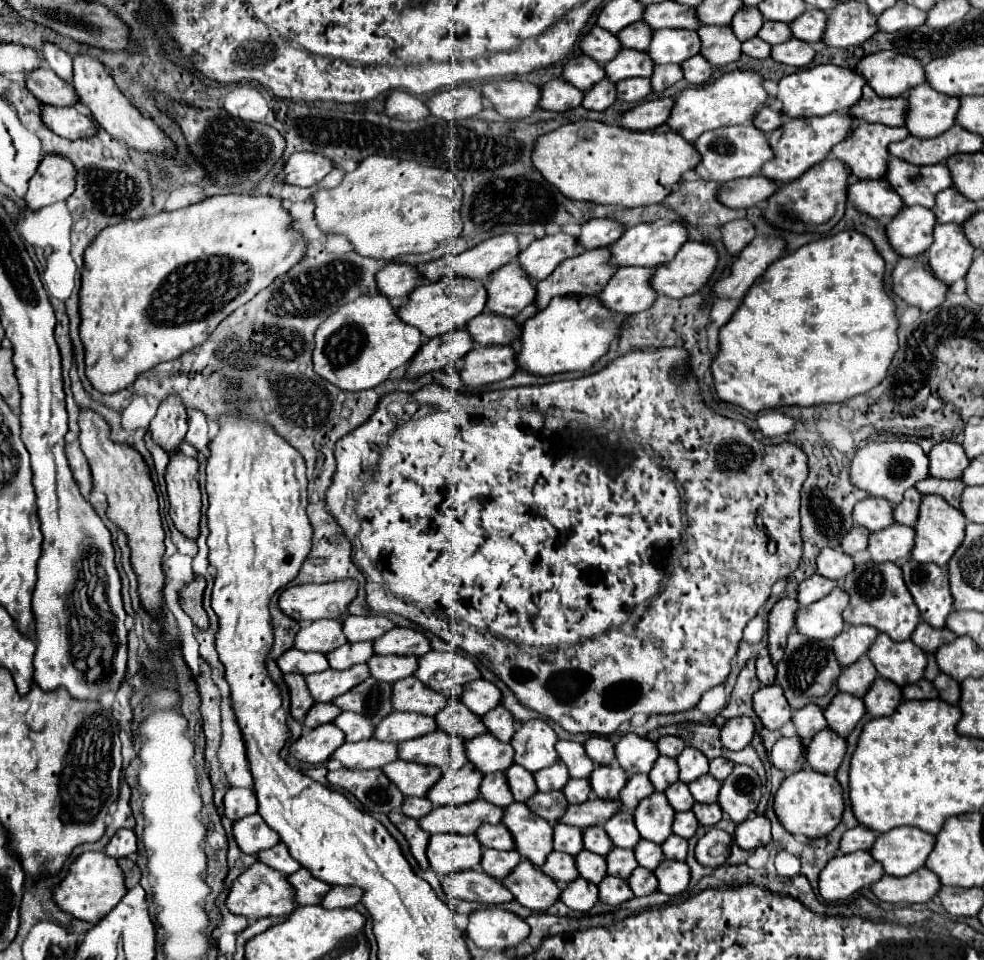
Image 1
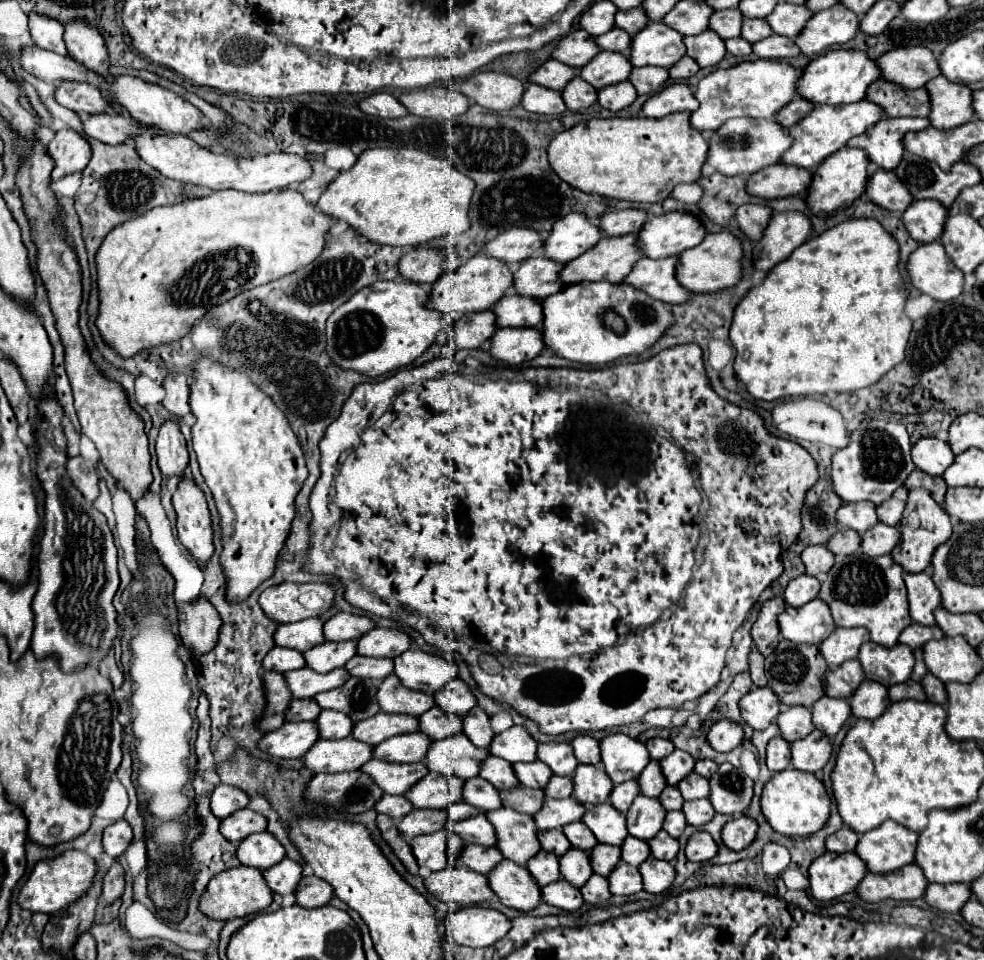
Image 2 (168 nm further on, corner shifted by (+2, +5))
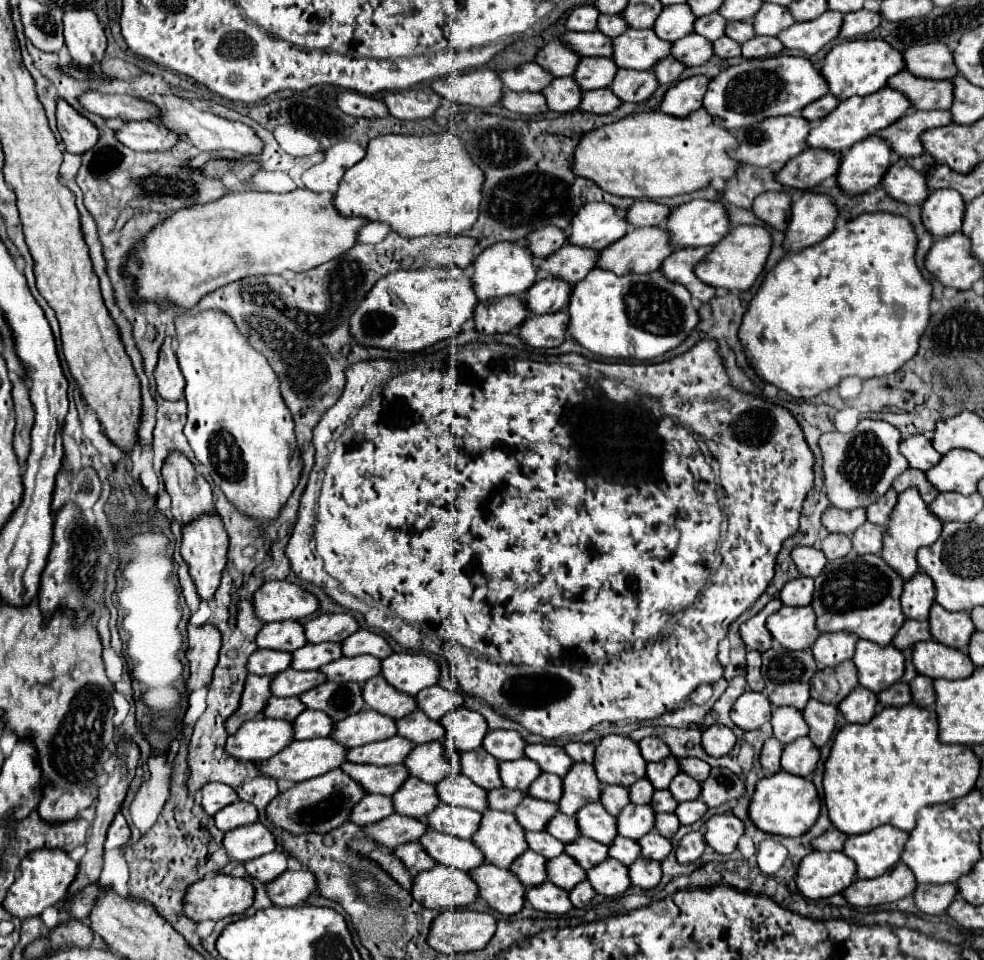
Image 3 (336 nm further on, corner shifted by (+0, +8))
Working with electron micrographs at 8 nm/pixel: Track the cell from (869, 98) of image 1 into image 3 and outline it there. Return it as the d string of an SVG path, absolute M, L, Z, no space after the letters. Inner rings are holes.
M901 71L889 79L889 87L907 93L915 109L951 109L953 101L953 79L947 81L927 81L915 77L909 71Z

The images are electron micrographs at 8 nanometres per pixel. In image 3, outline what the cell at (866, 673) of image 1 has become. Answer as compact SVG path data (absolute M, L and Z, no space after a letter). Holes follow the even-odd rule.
M843 661L837 667L815 673L811 679L811 697L823 703L839 705L857 685L857 669L853 661Z

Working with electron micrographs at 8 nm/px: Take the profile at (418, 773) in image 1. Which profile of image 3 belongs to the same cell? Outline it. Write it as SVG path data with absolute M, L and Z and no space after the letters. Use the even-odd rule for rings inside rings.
M343 763L343 773L347 773L353 781L363 785L365 793L375 795L393 795L395 789L403 785L403 781L409 777L407 769L403 765L355 765L355 763Z

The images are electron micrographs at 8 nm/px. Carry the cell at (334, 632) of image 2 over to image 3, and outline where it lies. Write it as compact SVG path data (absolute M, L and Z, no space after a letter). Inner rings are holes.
M331 613L331 615L319 615L305 621L303 629L307 633L307 643L315 645L323 641L341 643L351 633L355 633L359 625L351 613Z

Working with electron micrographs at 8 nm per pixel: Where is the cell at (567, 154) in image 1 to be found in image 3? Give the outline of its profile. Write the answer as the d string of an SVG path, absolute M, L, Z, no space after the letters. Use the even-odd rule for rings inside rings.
M699 109L691 113L689 117L673 117L665 115L661 111L651 111L651 113L639 113L639 115L629 115L617 123L603 125L577 145L575 149L575 161L573 161L573 171L581 177L589 177L595 181L603 191L619 197L629 197L631 193L633 199L659 199L659 197L675 197L683 193L693 193L709 185L711 179L721 177L723 181L731 179L737 169L737 161L729 155L731 149L737 149L735 135L717 125L713 117L707 113L707 109Z

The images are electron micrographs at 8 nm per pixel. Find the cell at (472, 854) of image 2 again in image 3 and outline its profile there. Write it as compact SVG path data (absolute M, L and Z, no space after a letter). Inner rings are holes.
M427 831L417 843L423 845L427 855L431 855L437 863L455 867L459 871L467 871L467 863L469 869L475 869L483 863L483 853L471 841L453 837L449 833Z

